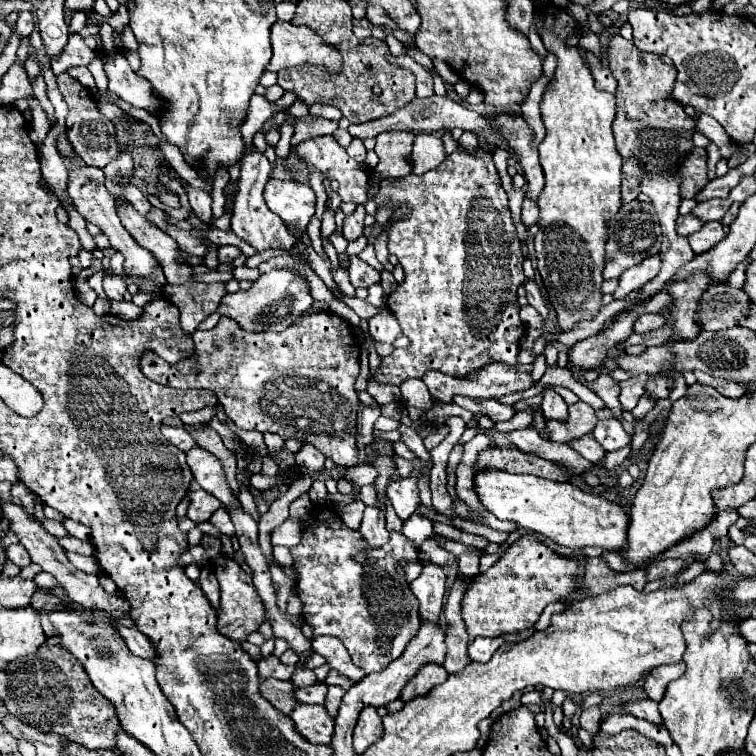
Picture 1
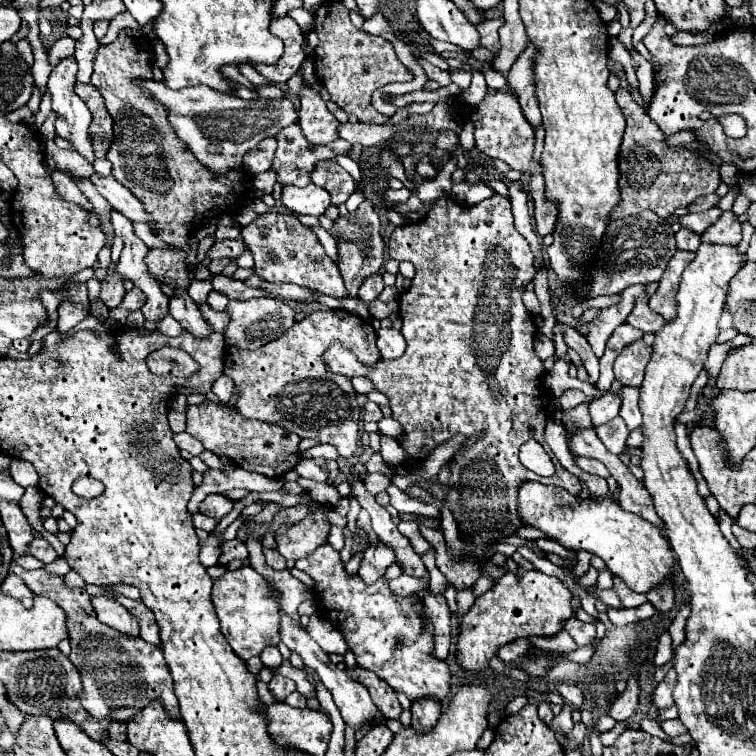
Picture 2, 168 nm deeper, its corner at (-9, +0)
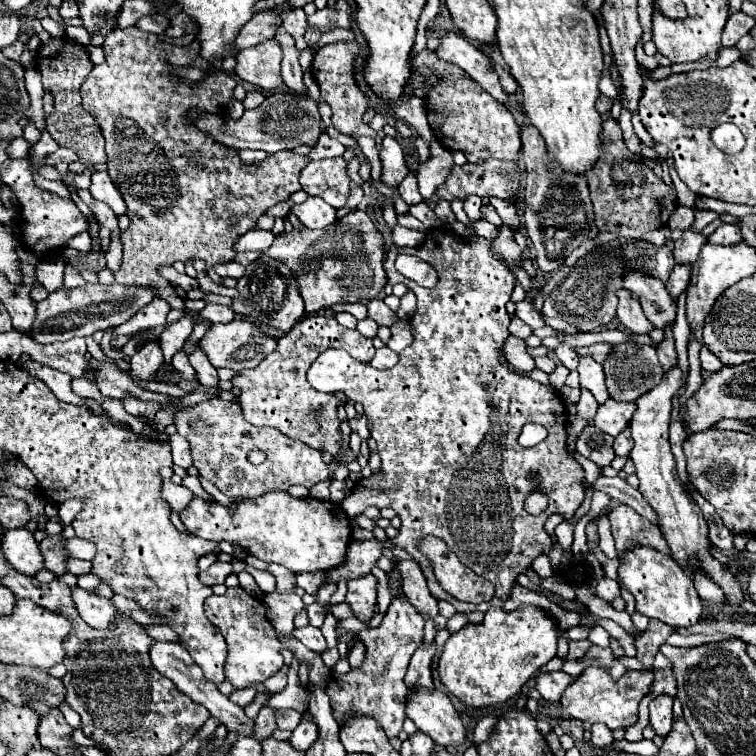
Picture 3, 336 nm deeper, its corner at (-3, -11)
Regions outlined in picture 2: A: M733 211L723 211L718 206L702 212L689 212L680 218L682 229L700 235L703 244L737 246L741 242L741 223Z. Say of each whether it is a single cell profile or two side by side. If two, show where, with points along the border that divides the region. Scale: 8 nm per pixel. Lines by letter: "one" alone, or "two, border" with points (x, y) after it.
A: two, border (723, 211), (712, 223), (702, 235)

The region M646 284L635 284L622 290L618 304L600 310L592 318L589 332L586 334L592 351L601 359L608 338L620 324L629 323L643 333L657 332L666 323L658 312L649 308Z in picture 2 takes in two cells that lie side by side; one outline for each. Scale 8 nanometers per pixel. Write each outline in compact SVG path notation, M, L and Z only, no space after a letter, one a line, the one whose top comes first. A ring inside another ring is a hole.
M640 283L627 287L619 294L621 299L618 304L600 310L592 318L586 337L597 358L601 359L603 357L606 342L615 331L615 328L618 328L620 324L626 323L627 317L635 308L636 300L648 299L646 289L647 285Z
M648 299L636 300L635 308L627 317L626 323L631 324L631 327L635 327L643 333L657 332L666 323L658 312L649 308Z

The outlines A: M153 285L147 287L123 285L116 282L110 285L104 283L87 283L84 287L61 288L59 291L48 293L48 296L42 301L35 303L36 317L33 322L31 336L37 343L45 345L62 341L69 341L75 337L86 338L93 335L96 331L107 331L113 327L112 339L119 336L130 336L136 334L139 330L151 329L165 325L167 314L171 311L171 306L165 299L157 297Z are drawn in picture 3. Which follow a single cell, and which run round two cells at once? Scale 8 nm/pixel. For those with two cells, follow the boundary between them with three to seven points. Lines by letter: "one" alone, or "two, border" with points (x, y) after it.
A: two, border (158, 298), (145, 304), (126, 322), (113, 328)

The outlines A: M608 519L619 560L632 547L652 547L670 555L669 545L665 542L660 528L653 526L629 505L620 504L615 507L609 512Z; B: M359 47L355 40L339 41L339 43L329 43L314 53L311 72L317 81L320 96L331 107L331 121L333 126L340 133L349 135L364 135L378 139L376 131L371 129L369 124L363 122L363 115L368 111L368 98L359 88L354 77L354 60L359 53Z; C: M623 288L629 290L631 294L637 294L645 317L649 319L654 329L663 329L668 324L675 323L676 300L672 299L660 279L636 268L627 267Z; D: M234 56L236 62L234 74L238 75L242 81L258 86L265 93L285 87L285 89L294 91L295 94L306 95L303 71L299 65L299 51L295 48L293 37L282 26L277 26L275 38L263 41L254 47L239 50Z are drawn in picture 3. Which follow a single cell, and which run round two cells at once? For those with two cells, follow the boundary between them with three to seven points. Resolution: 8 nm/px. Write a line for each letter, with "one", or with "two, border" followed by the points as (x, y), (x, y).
A: one
B: one
C: one
D: two, border (274, 38), (279, 44), (282, 54), (280, 77), (284, 86)

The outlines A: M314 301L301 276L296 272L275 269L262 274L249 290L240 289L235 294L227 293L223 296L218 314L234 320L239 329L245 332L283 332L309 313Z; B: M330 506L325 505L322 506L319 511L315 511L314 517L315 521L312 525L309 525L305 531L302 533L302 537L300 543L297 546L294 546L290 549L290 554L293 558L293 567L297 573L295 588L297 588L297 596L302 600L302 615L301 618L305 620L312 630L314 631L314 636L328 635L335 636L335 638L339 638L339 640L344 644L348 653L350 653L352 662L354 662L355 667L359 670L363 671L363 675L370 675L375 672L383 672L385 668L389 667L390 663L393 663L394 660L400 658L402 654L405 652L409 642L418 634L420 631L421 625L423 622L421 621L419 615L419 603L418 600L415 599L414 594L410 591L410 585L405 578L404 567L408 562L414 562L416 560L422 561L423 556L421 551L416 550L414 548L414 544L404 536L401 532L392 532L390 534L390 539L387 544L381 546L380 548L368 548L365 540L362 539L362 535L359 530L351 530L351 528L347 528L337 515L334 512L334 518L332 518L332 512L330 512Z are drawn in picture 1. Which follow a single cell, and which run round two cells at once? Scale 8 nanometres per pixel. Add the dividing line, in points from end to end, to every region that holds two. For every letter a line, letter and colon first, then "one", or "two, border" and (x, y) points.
A: one
B: one

